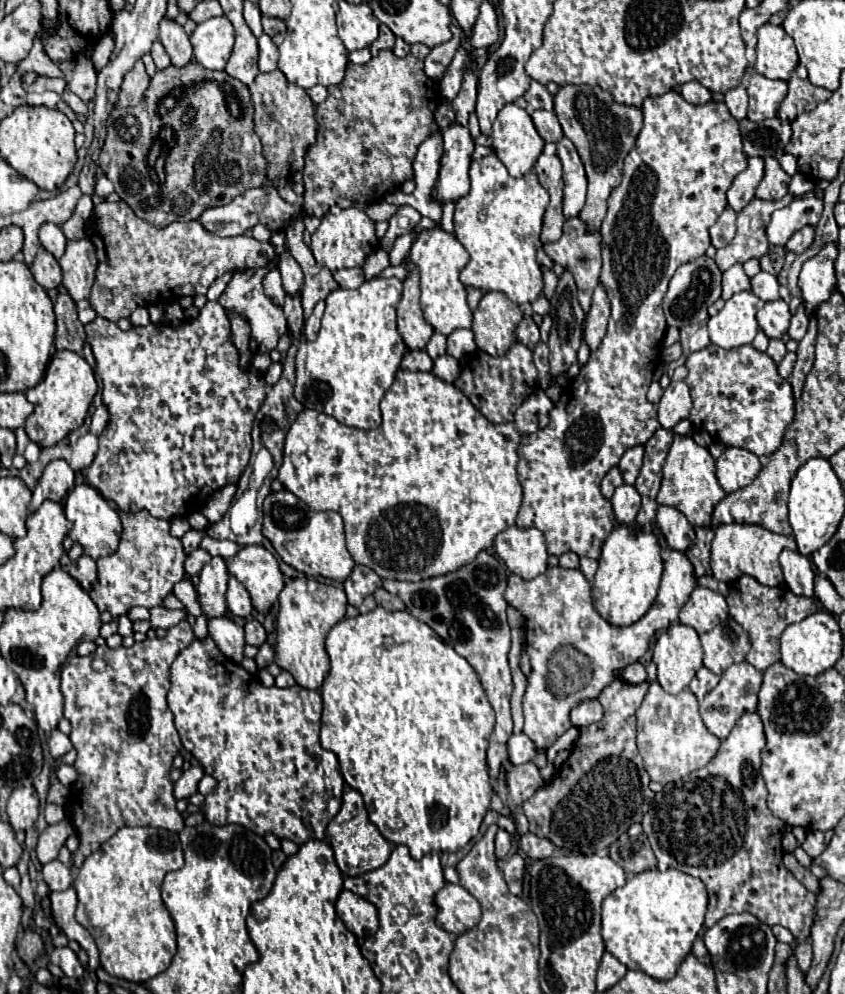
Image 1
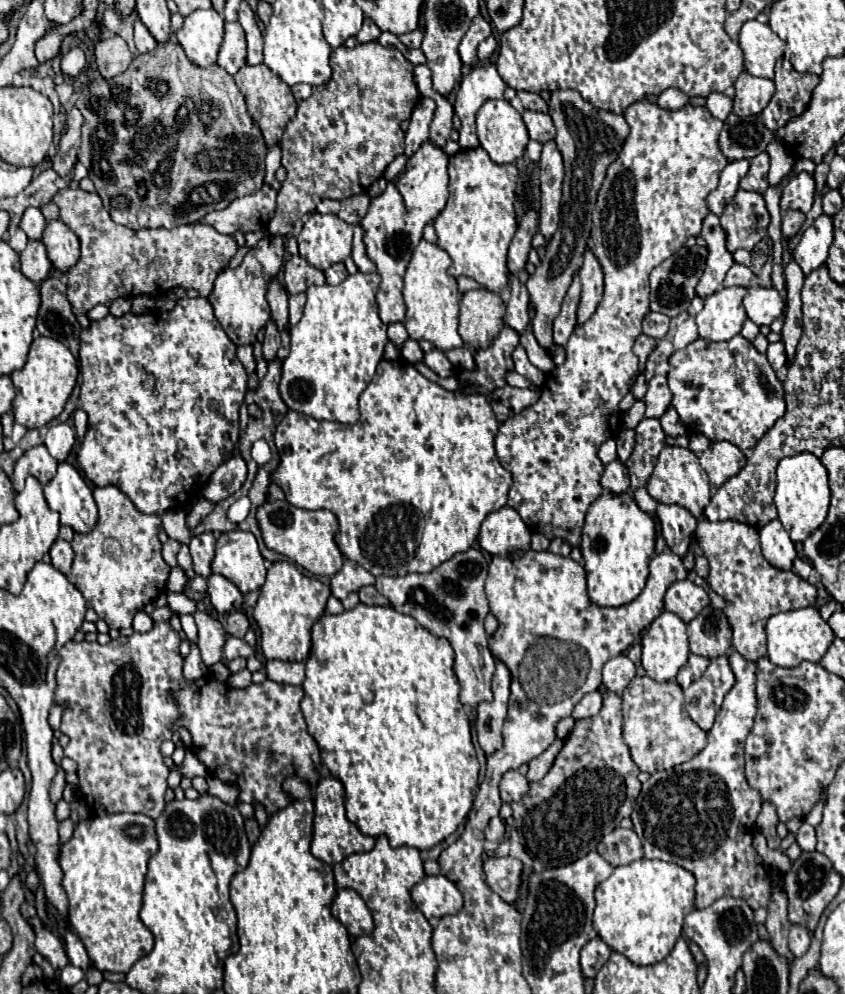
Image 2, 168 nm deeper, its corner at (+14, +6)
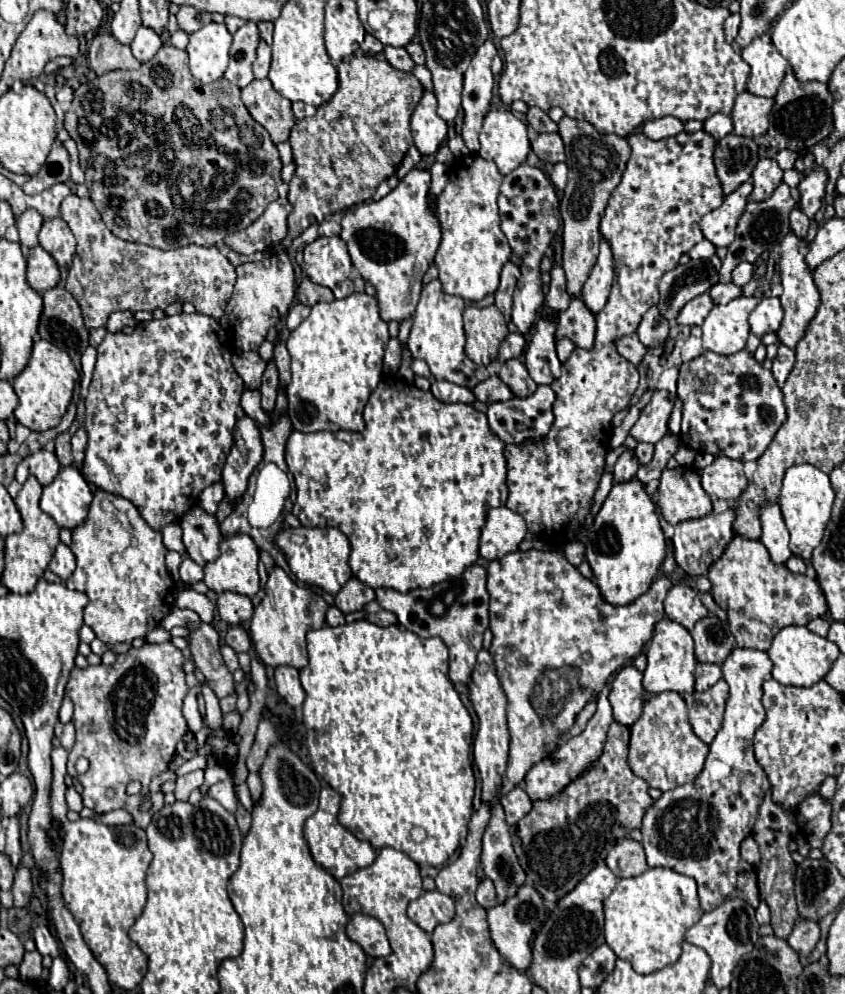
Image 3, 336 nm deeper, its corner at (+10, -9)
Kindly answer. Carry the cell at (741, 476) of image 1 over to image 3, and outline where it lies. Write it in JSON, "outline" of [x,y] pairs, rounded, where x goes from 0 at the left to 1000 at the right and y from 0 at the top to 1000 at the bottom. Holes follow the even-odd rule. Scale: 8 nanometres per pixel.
{"outline":[[[847,460],[843,468],[831,472],[831,490],[843,504],[859,502],[871,504],[883,492],[885,482],[880,478],[880,468],[862,460]]]}

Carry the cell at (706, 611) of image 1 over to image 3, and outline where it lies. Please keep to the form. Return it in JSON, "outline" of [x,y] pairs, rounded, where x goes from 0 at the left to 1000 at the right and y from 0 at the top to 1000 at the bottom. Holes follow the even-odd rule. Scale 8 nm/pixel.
{"outline":[[[798,589],[791,595],[791,601],[786,605],[786,615],[793,625],[805,627],[814,635],[821,633],[824,625],[838,619],[838,613],[828,605],[828,597],[814,589]]]}

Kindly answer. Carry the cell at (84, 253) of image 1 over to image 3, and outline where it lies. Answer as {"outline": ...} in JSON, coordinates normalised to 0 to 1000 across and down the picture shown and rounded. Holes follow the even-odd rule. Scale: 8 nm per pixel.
{"outline":[[[71,218],[50,226],[47,246],[66,261],[69,269],[80,269],[90,255],[90,240]]]}

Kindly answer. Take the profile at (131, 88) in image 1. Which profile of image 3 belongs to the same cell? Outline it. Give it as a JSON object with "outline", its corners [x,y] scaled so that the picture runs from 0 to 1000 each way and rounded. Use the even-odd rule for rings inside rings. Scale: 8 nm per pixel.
{"outline":[[[114,35],[104,49],[104,63],[109,71],[118,77],[130,71],[142,69],[161,69],[166,61],[159,59],[154,47],[142,47],[133,35]]]}

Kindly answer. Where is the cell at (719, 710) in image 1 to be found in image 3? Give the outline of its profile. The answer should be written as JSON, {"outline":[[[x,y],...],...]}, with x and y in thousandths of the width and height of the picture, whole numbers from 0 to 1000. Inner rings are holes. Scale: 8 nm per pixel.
{"outline":[[[852,683],[847,689],[843,689],[838,695],[821,697],[821,707],[817,711],[817,729],[821,737],[840,749],[852,733],[857,709],[862,703],[862,687]]]}

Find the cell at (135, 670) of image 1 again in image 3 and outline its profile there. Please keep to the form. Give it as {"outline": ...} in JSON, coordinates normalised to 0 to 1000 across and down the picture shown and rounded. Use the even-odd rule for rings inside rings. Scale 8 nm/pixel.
{"outline":[[[196,645],[142,657],[135,669],[118,667],[114,671],[85,673],[78,699],[88,707],[85,727],[90,733],[90,747],[80,762],[80,778],[90,780],[88,768],[92,762],[107,766],[95,788],[99,790],[99,810],[111,818],[149,814],[159,830],[173,834],[180,820],[194,812],[192,796],[185,798],[182,812],[175,818],[166,816],[166,806],[178,796],[178,786],[196,774],[208,747],[222,735],[215,721],[215,705],[222,699],[220,677],[215,673],[218,665],[215,655]],[[154,786],[166,786],[168,798],[151,800],[149,792]]]}

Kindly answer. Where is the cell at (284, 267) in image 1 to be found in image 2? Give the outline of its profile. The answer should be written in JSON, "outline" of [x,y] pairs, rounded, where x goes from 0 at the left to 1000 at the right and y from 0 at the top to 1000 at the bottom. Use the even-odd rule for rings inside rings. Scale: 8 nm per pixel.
{"outline":[[[322,282],[317,288],[317,306],[320,306],[320,318],[327,322],[327,330],[338,332],[341,330],[341,296],[336,288],[329,282]]]}

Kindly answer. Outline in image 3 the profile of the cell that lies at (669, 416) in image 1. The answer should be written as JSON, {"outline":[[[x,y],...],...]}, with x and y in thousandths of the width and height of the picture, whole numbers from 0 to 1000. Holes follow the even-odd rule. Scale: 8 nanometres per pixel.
{"outline":[[[774,393],[769,405],[760,411],[757,422],[746,432],[746,438],[753,440],[753,444],[764,446],[779,446],[788,438],[788,426],[793,422],[793,415],[798,411],[798,401],[791,393]]]}

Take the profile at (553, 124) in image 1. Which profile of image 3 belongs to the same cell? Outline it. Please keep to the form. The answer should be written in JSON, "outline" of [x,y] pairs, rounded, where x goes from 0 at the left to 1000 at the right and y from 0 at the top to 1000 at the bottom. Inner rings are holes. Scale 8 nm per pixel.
{"outline":[[[637,134],[637,138],[630,144],[630,152],[649,164],[663,164],[670,160],[667,156],[667,144],[660,134]]]}

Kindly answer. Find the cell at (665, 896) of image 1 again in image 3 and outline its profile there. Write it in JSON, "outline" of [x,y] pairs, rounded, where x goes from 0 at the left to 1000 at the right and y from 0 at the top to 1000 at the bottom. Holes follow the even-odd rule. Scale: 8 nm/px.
{"outline":[[[774,872],[755,882],[734,884],[722,902],[715,904],[715,919],[717,919],[715,939],[720,953],[729,959],[731,965],[743,967],[753,979],[774,979],[779,975],[798,971],[807,959],[812,937],[819,931],[824,931],[831,923],[831,914],[824,900],[824,886],[788,872]]]}

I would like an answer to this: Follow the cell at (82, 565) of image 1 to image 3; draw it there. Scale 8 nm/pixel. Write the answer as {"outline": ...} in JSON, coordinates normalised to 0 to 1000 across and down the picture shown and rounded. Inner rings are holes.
{"outline":[[[71,546],[71,548],[66,550],[66,556],[64,556],[64,560],[62,560],[57,572],[59,572],[64,578],[69,578],[73,585],[78,585],[78,582],[88,576],[88,572],[90,572],[90,562],[88,562],[83,550],[78,550],[76,546]]]}

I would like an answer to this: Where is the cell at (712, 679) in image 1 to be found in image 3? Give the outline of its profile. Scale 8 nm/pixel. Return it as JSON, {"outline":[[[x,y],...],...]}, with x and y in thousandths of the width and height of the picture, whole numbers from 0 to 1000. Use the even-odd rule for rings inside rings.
{"outline":[[[826,667],[821,679],[824,679],[821,695],[836,695],[836,693],[840,693],[840,691],[843,691],[852,681],[854,681],[854,673],[852,673],[852,669]]]}

